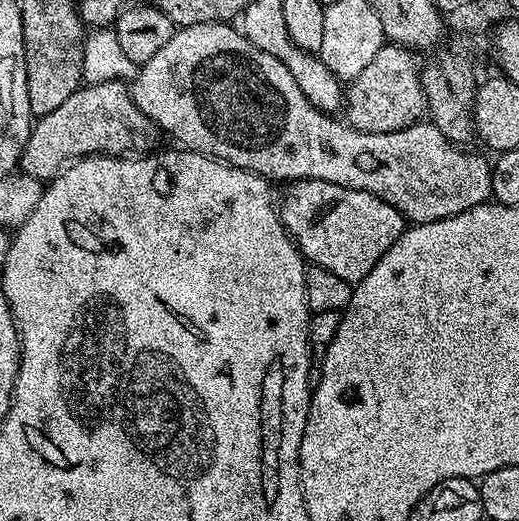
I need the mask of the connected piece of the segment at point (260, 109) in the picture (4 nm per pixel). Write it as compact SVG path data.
M227 22L176 27L173 38L169 38L169 42L165 42L165 46L161 46L161 50L157 50L157 54L153 54L153 58L149 58L149 62L145 62L138 69L134 80L130 81L129 87L133 102L139 107L141 114L149 117L158 126L160 133L167 135L168 132L179 143L176 145L182 146L189 152L202 152L205 156L214 156L215 159L230 164L232 168L244 168L247 172L262 176L268 182L276 182L275 180L283 180L282 182L320 180L321 182L333 182L337 186L345 186L353 190L365 190L369 194L389 202L389 206L398 210L403 215L404 221L411 224L432 224L438 220L461 214L465 210L473 210L478 204L486 204L492 199L491 169L493 164L490 159L486 160L485 157L478 156L475 152L467 152L471 150L466 147L449 142L445 138L445 134L441 134L441 130L437 130L437 126L430 122L410 124L407 128L392 132L358 132L346 123L340 122L338 124L334 120L336 119L334 115L320 112L310 104L309 98L301 92L301 88L293 80L293 75L277 58L257 49L252 42L243 36L238 27Z

